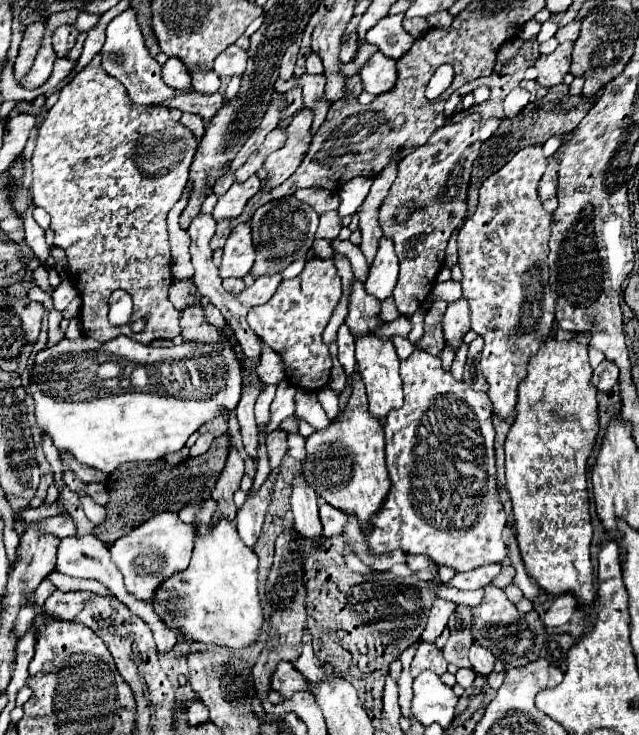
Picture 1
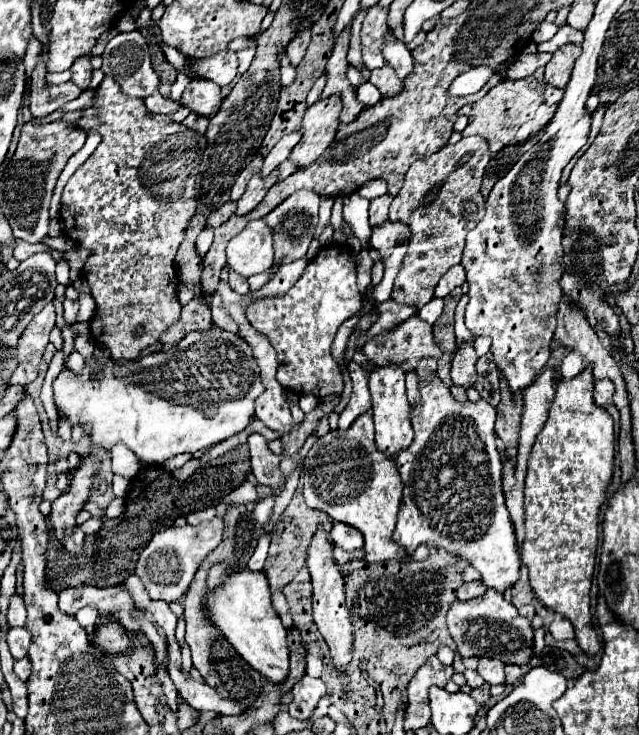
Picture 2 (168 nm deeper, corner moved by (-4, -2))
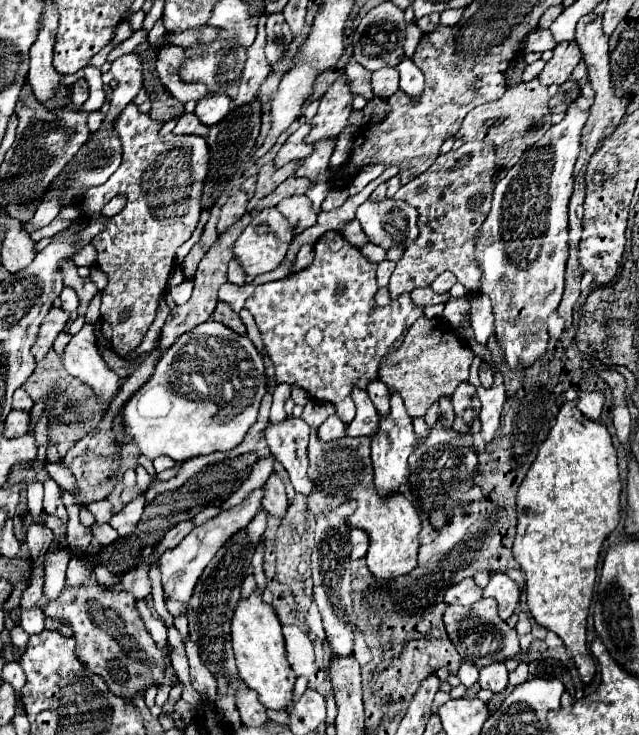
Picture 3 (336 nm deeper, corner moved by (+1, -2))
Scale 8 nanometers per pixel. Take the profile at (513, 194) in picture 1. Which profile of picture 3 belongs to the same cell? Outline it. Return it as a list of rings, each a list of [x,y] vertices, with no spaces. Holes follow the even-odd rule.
[[[577,102],[569,104],[565,118],[553,124],[551,130],[531,146],[521,160],[507,172],[503,180],[497,182],[493,192],[491,212],[481,226],[477,236],[477,260],[483,272],[479,292],[489,296],[495,314],[495,336],[505,352],[509,368],[529,366],[545,354],[547,348],[547,318],[559,306],[563,284],[565,284],[565,264],[569,254],[569,224],[567,224],[567,204],[573,192],[573,166],[579,156],[579,138],[587,120],[587,110],[577,108]]]

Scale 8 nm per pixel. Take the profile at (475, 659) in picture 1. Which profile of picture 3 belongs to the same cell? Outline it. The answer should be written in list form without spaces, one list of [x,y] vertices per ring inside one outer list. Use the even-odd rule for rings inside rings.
[[[493,662],[489,666],[483,666],[479,672],[479,686],[489,688],[491,692],[503,692],[507,688],[507,668],[503,662]]]

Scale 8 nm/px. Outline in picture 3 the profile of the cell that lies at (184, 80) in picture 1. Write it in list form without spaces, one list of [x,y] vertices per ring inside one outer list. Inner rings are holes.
[[[205,96],[203,100],[197,102],[197,118],[205,124],[205,126],[215,126],[217,122],[225,120],[225,116],[231,112],[233,102],[229,96]]]

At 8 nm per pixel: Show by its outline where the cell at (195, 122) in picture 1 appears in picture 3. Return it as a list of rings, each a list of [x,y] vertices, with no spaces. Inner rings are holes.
[[[183,114],[173,130],[173,134],[195,134],[195,136],[207,136],[209,128],[199,122],[195,114]]]

